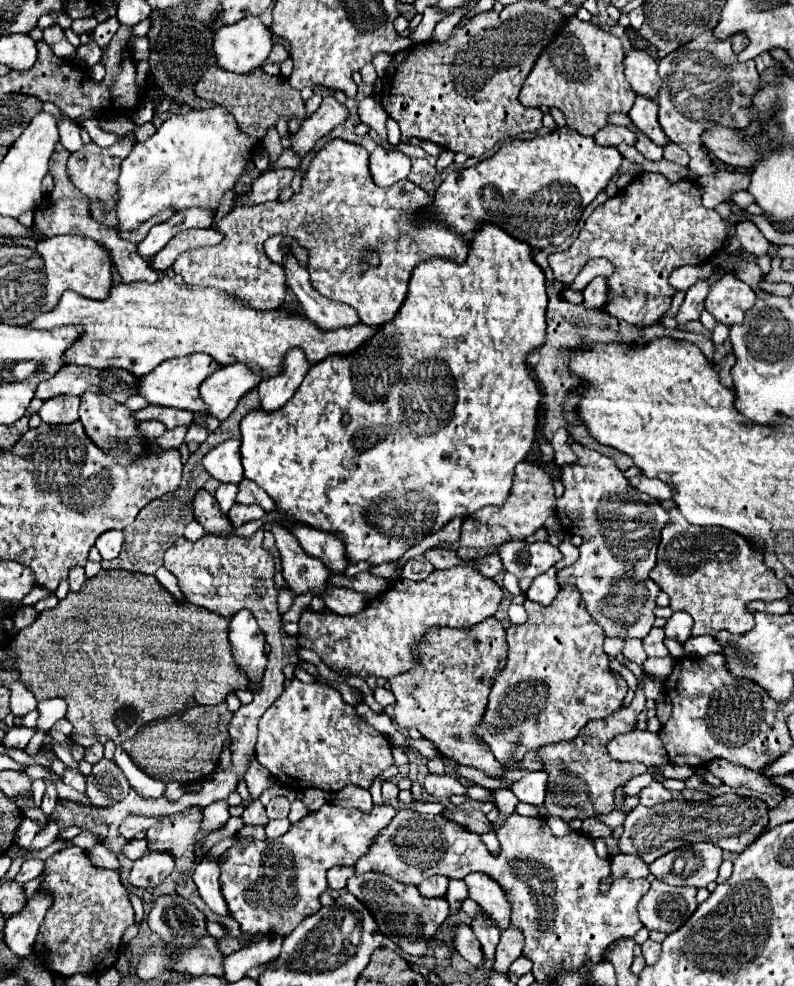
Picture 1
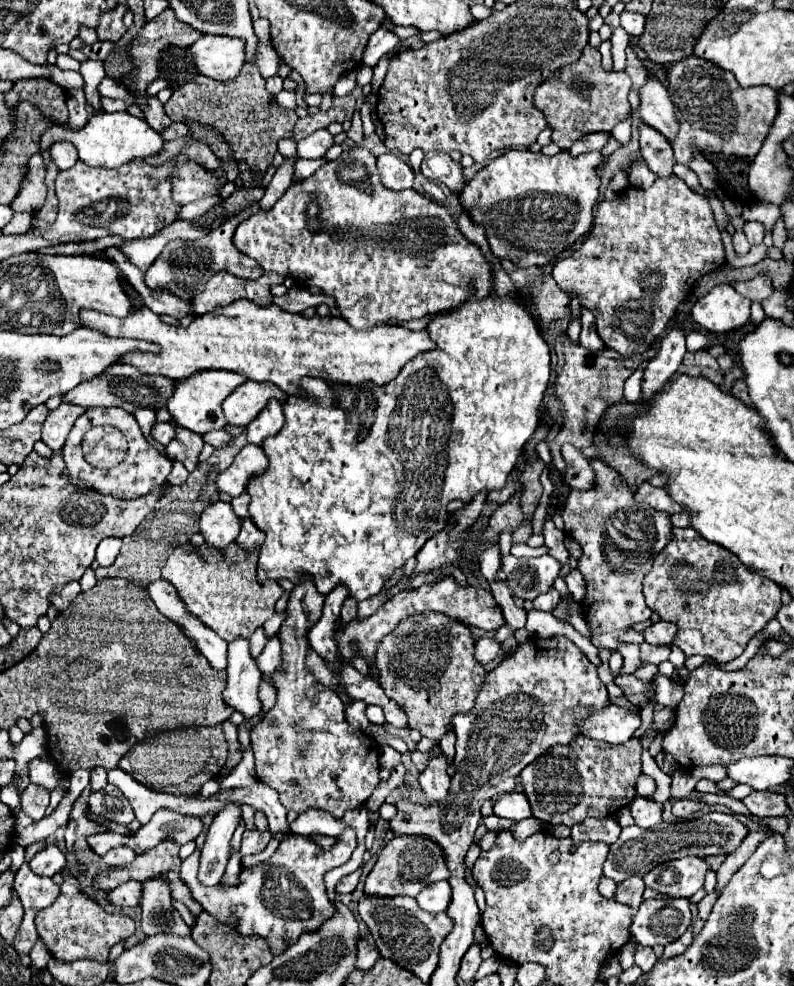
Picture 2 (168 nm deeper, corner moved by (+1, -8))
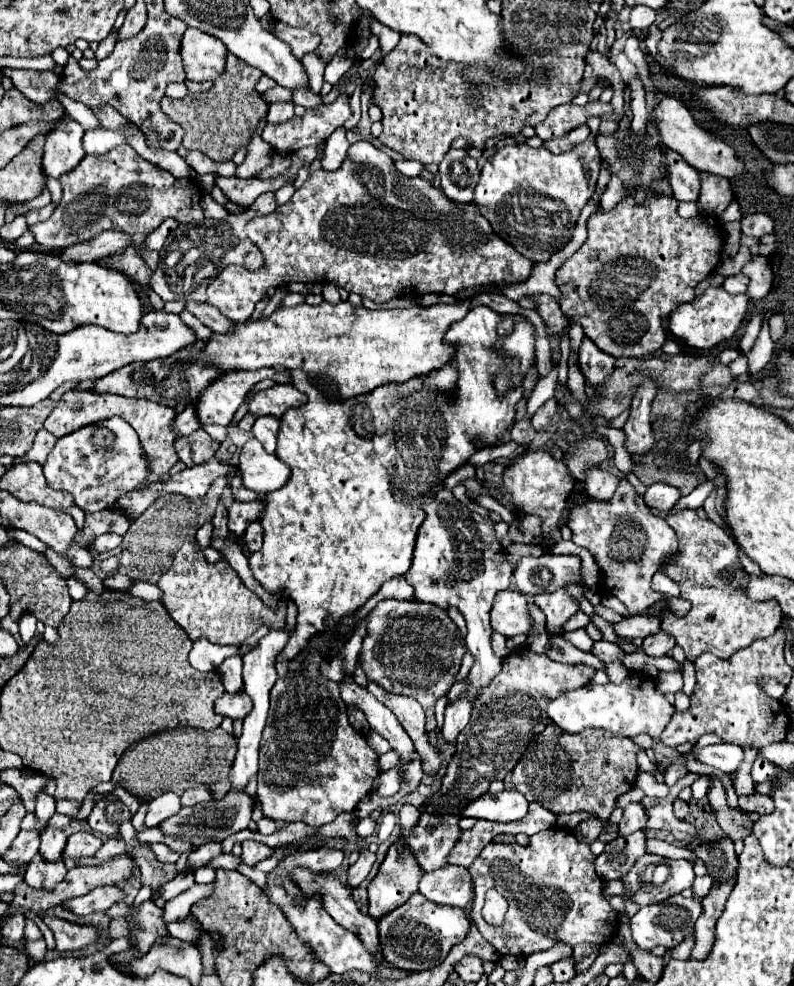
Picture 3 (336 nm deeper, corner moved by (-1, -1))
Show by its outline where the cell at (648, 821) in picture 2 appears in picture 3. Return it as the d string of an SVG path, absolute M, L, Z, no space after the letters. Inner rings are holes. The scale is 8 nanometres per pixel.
M631 803L623 809L623 819L619 821L619 831L617 835L619 837L627 837L635 831L641 831L647 823L647 815L645 815L645 809L641 803Z

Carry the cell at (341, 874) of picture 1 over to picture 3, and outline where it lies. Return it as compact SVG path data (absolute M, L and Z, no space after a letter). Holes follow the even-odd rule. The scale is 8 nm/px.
M361 849L357 863L351 865L349 871L347 871L347 885L353 887L353 889L359 887L365 881L365 877L369 875L373 863L375 863L375 855L369 849Z

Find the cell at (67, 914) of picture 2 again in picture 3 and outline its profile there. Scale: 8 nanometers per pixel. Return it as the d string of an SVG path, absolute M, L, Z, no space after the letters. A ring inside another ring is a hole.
M43 917L43 921L53 931L55 949L61 953L77 951L81 947L97 943L97 929L91 925L75 925L57 917Z

